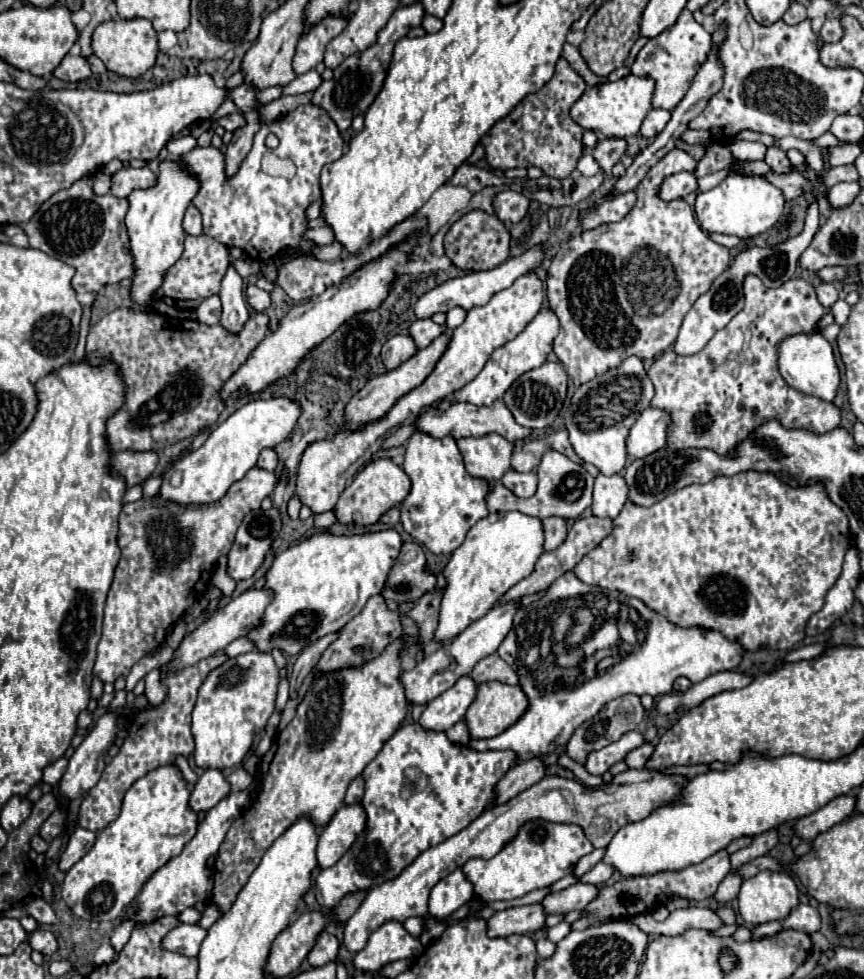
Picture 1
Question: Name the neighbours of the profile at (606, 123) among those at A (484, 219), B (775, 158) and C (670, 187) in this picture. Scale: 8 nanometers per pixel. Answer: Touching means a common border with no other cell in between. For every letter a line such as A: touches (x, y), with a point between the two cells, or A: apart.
A: apart
B: apart
C: apart

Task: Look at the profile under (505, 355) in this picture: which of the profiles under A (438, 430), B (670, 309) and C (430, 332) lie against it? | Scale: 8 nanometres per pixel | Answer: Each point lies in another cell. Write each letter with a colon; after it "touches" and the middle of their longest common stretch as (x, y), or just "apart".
A: touches (477, 405)
B: touches (558, 326)
C: apart

